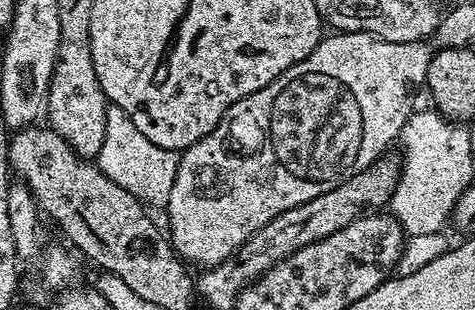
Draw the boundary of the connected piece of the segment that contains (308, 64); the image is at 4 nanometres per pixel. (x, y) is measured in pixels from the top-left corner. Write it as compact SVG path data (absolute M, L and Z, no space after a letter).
M334 32L331 35L331 38L330 35L323 37L318 47L307 58L300 60L300 64L285 70L276 80L272 80L272 84L260 88L260 92L252 92L252 96L244 100L236 100L236 104L227 108L220 124L212 128L208 136L204 136L187 150L181 151L176 180L172 180L170 195L164 207L166 218L170 221L168 237L179 258L187 263L195 262L198 268L209 268L220 264L226 258L233 258L255 232L264 228L264 224L268 224L268 220L280 216L280 212L288 208L296 208L296 204L304 204L308 200L316 200L316 196L324 196L324 192L332 192L332 188L339 186L343 180L358 174L372 165L377 158L383 157L387 153L386 146L392 145L393 142L395 145L396 139L401 135L412 113L410 105L414 102L414 89L425 83L432 53L431 47L426 42L396 44L374 38L370 34Z

